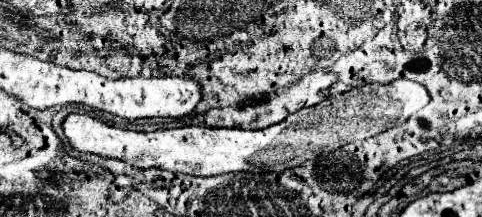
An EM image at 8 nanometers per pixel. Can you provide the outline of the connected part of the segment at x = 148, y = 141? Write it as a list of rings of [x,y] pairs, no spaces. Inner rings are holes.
[[[396,79],[390,81],[386,85],[362,85],[356,89],[350,89],[342,95],[336,95],[332,99],[324,99],[322,103],[314,105],[314,107],[304,107],[292,115],[288,115],[288,119],[284,119],[282,123],[276,123],[272,127],[266,129],[258,129],[258,131],[244,131],[244,129],[210,129],[210,127],[200,127],[200,125],[184,125],[184,127],[176,127],[176,129],[158,129],[152,133],[138,133],[138,131],[126,131],[126,129],[116,129],[110,127],[106,123],[102,123],[100,119],[94,119],[90,115],[70,115],[62,129],[64,135],[68,137],[70,145],[78,151],[88,151],[88,153],[96,153],[102,157],[114,157],[114,159],[122,159],[134,167],[146,169],[146,167],[158,167],[164,171],[172,171],[172,173],[186,173],[186,175],[202,175],[202,177],[210,177],[210,175],[220,175],[220,173],[240,173],[240,171],[248,171],[248,173],[280,173],[292,167],[302,165],[304,161],[308,161],[310,157],[328,153],[328,151],[336,151],[348,143],[354,141],[364,141],[370,139],[390,127],[402,125],[406,123],[416,111],[420,111],[424,105],[428,105],[430,95],[426,91],[424,85],[416,83],[416,81],[408,81],[408,79]]]

